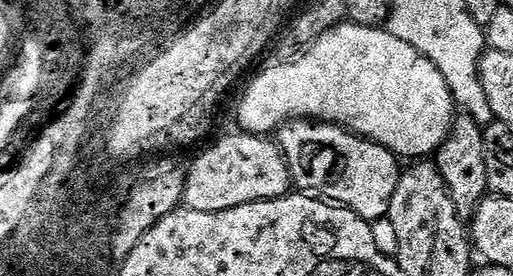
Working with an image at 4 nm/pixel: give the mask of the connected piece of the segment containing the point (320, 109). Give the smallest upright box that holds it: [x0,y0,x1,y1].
[236,23,454,159]

